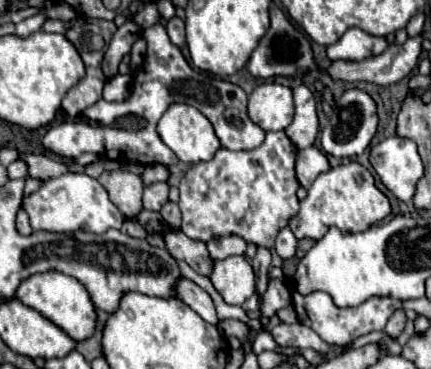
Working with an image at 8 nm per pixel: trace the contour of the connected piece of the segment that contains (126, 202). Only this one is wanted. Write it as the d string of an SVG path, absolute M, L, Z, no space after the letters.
M104 171L98 177L100 185L108 191L110 201L128 217L134 219L142 211L142 179L130 171Z

